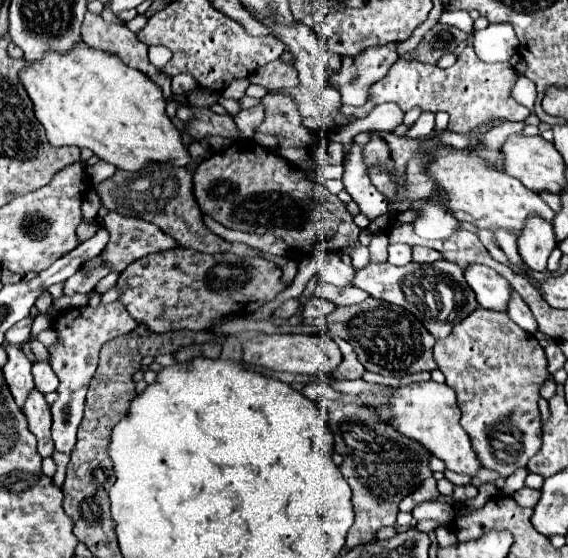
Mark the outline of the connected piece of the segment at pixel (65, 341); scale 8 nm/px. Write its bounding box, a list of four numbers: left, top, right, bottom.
[49,300,137,452]

